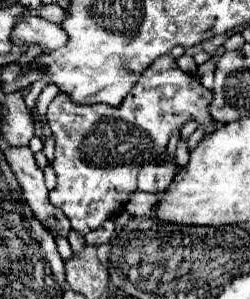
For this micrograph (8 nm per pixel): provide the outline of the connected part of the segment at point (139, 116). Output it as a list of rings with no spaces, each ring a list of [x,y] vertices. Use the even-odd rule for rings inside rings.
[[[169,54],[157,58],[149,66],[149,72],[145,72],[145,76],[141,76],[141,80],[131,88],[121,106],[79,106],[69,104],[65,96],[57,96],[47,110],[47,120],[55,138],[53,170],[57,174],[57,186],[49,192],[49,202],[69,218],[71,228],[79,234],[99,228],[113,210],[125,206],[127,196],[137,188],[137,172],[141,164],[153,160],[153,156],[159,156],[159,152],[165,152],[169,136],[175,128],[189,120],[199,120],[207,132],[215,130],[215,122],[209,116],[209,104],[211,92],[193,74],[185,74]]]

